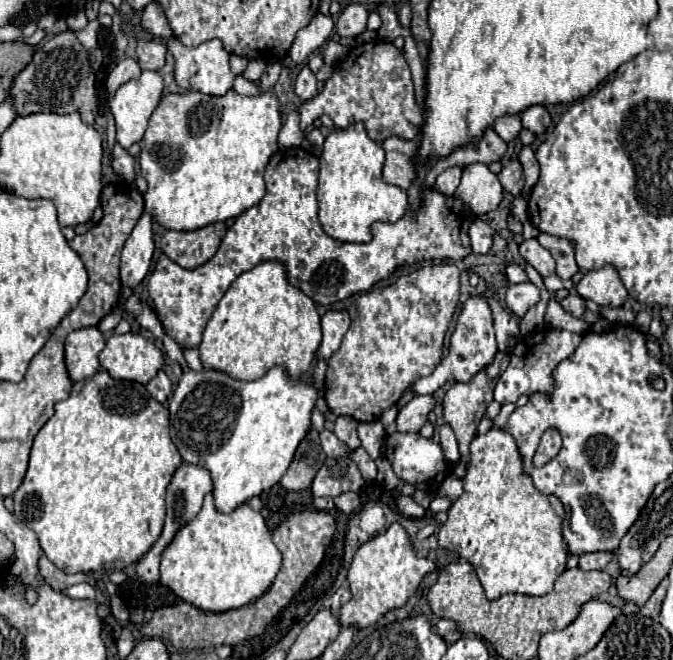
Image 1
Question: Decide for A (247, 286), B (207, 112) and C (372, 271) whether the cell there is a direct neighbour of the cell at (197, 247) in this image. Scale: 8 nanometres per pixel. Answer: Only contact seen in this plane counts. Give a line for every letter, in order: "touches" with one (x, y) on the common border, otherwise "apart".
A: apart
B: touches (196, 228)
C: touches (200, 264)

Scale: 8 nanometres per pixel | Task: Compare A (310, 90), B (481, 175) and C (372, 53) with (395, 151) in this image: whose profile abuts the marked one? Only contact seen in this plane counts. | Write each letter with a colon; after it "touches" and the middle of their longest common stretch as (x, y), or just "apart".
A: apart
B: apart
C: touches (398, 136)

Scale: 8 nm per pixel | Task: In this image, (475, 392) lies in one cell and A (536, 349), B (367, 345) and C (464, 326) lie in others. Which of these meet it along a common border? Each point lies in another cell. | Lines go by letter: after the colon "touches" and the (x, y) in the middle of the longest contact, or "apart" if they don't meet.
A: touches (499, 375)
B: apart
C: touches (478, 372)

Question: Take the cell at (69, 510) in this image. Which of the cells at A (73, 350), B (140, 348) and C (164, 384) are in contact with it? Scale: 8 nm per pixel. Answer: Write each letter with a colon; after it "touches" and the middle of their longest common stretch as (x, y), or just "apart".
A: touches (87, 378)
B: touches (124, 379)
C: touches (153, 397)

